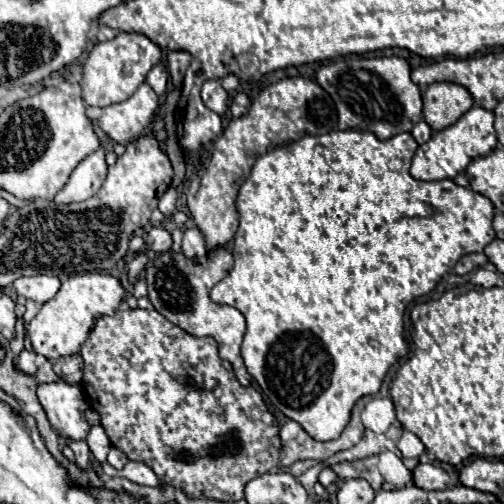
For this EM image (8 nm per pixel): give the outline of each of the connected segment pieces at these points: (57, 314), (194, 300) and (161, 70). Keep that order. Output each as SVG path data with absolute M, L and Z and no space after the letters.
M82 272L82 274L68 275L62 280L58 294L50 302L46 302L28 324L28 336L32 340L34 352L46 356L48 360L58 360L78 354L94 322L100 316L112 316L118 310L124 296L126 292L120 280L110 274Z
M216 248L208 256L204 264L186 258L182 252L176 254L156 254L154 260L150 260L144 268L144 278L148 284L148 300L152 306L172 324L180 326L192 336L210 336L218 342L220 356L228 360L236 372L236 378L240 380L242 386L250 386L252 378L246 372L246 366L240 356L240 346L246 330L244 316L234 308L226 304L216 304L210 298L210 288L220 282L230 270L232 270L234 258L226 248Z
M158 62L146 76L146 82L154 88L154 92L160 96L166 92L166 86L168 86L168 70L164 66L164 62Z

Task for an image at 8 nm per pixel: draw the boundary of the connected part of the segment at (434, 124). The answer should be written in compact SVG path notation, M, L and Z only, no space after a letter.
M436 82L426 86L424 94L424 120L432 130L444 130L452 126L464 112L474 106L472 94L452 82Z

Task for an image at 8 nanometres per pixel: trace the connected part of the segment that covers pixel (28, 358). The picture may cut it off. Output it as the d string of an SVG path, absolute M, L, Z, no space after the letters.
M22 350L22 354L20 354L20 358L18 358L18 368L24 372L24 374L36 374L36 364L34 364L34 352L26 352L26 350Z

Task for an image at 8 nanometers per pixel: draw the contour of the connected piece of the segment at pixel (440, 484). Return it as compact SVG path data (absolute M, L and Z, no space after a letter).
M418 464L412 474L414 474L414 484L424 490L446 490L458 486L456 474L450 474L434 464Z

